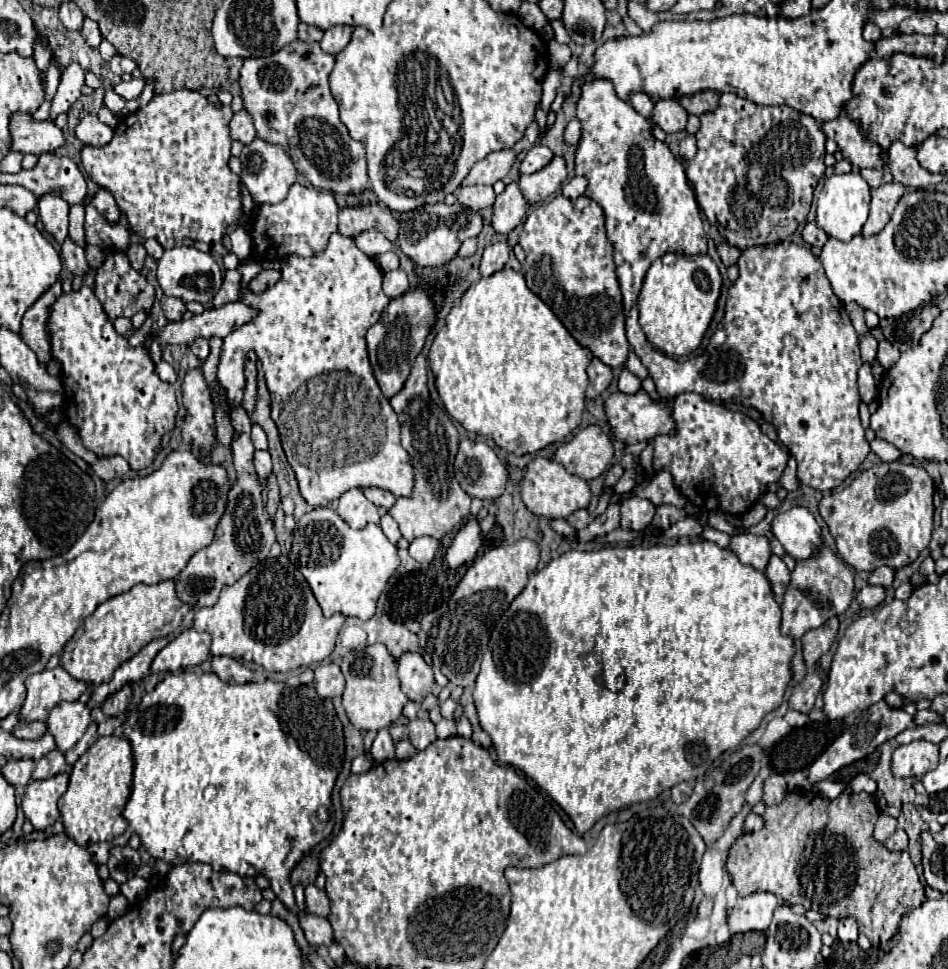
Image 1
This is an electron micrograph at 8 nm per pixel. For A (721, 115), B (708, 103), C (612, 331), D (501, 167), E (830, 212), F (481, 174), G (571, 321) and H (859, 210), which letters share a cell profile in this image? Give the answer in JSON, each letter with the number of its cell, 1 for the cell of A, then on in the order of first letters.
{"A":1,"B":2,"C":3,"D":4,"E":5,"F":4,"G":3,"H":5}

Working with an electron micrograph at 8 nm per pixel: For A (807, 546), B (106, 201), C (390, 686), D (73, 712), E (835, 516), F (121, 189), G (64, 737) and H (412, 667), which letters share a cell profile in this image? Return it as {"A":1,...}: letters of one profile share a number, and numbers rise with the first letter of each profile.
{"A":1,"B":2,"C":3,"D":4,"E":5,"F":6,"G":4,"H":7}

